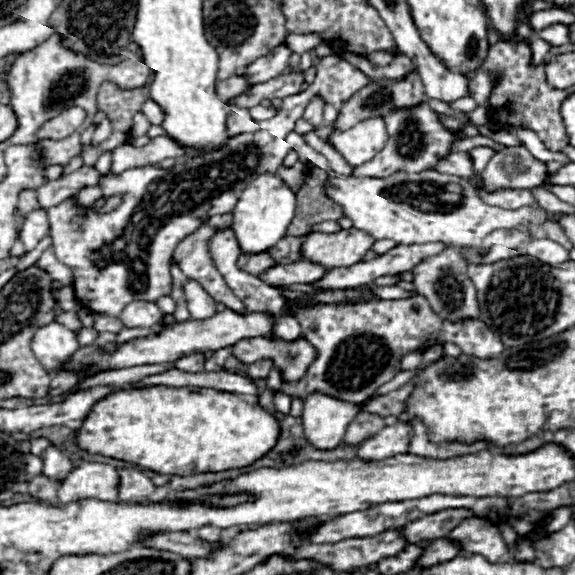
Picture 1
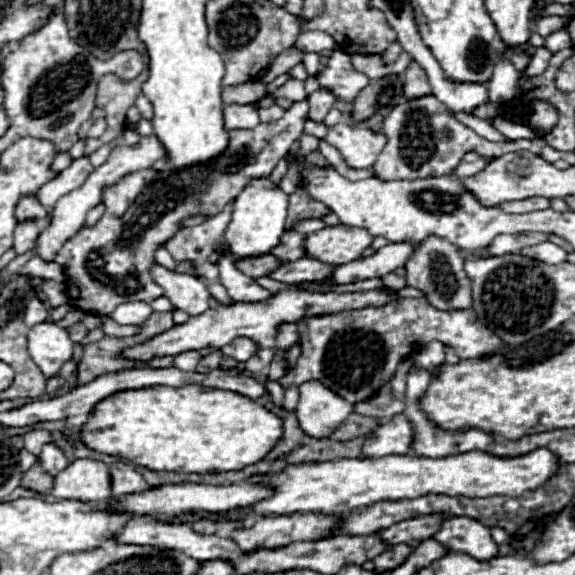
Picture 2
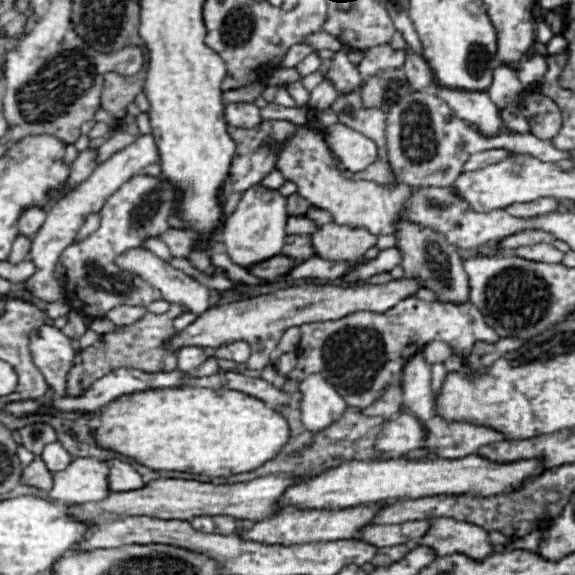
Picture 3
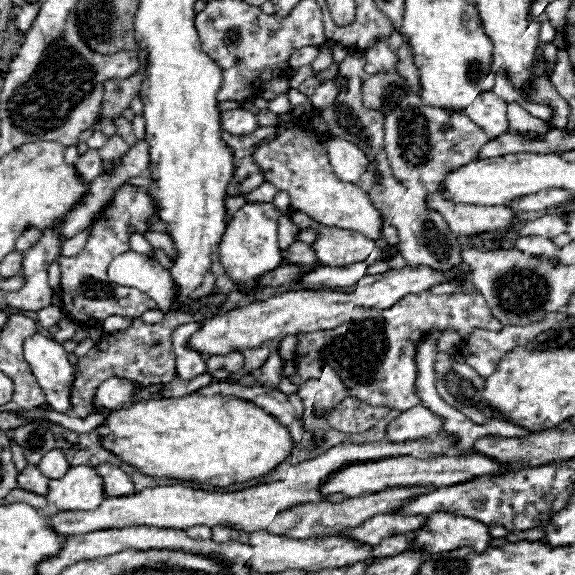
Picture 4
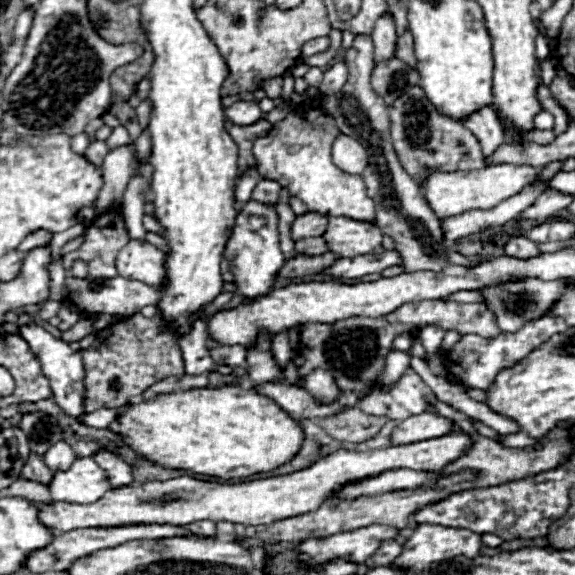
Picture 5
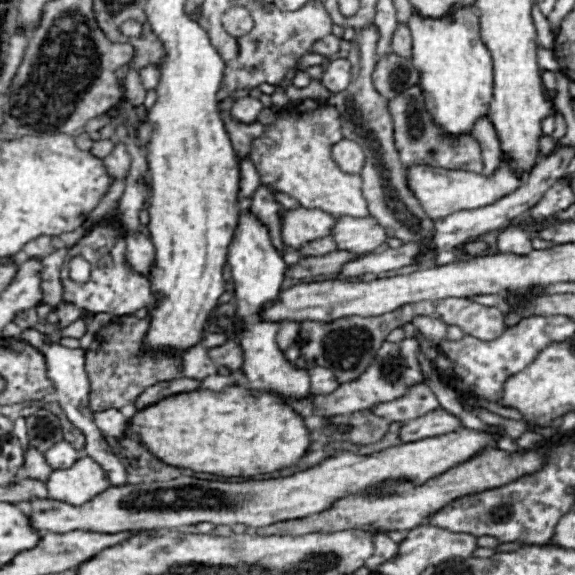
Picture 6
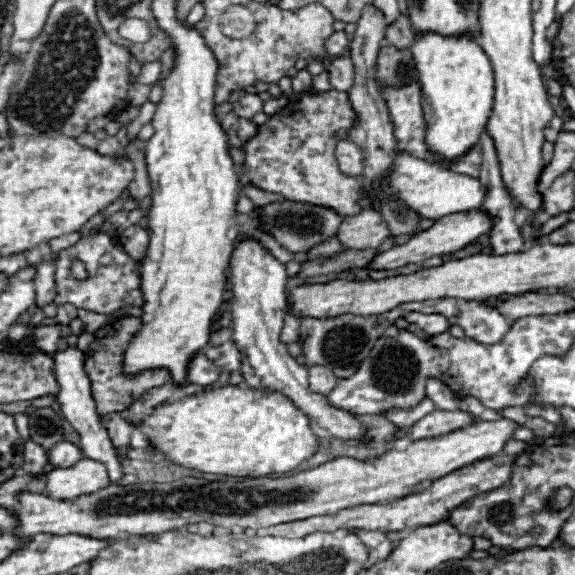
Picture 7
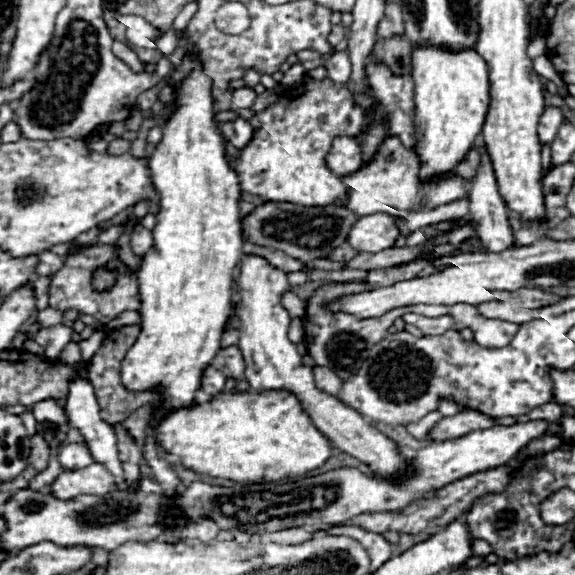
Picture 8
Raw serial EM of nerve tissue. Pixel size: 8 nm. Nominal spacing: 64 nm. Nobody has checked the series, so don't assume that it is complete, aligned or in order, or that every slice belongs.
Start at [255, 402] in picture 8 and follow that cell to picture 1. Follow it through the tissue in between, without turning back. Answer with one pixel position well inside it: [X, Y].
[188, 432]

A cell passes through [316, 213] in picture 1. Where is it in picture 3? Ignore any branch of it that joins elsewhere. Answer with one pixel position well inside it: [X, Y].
[297, 207]

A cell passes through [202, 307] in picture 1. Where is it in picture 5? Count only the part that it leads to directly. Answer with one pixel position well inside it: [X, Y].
[140, 260]

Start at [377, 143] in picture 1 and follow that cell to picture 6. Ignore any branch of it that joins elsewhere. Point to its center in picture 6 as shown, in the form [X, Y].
[348, 156]

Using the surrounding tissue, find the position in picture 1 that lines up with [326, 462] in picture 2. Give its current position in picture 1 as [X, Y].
[331, 464]

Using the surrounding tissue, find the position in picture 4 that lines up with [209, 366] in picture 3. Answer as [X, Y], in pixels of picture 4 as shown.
[205, 374]

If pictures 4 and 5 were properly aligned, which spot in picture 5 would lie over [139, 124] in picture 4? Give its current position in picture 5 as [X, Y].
[143, 116]

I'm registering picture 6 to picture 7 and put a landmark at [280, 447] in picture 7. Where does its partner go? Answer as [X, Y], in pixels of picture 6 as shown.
[280, 447]

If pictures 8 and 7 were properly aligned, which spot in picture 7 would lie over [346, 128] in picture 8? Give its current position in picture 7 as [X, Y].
[351, 133]

